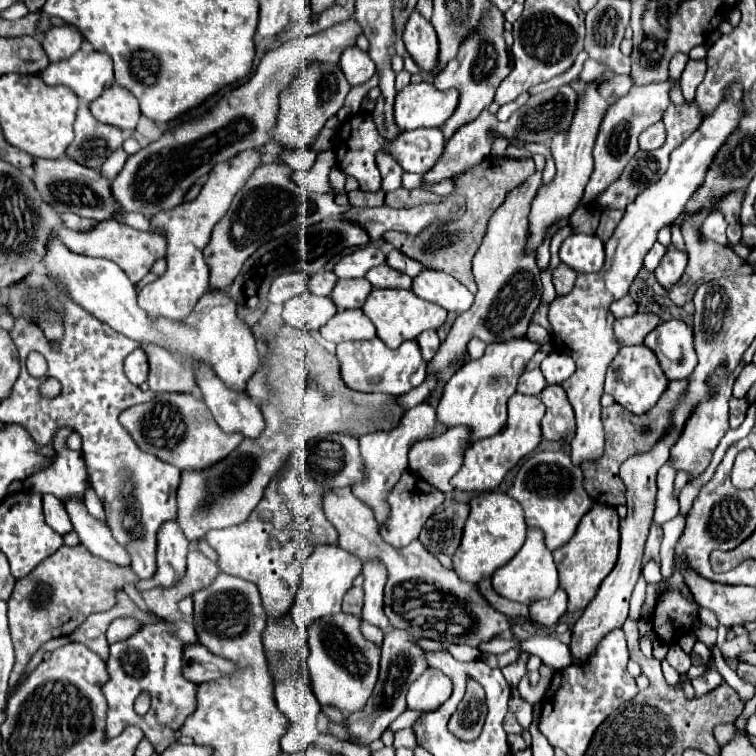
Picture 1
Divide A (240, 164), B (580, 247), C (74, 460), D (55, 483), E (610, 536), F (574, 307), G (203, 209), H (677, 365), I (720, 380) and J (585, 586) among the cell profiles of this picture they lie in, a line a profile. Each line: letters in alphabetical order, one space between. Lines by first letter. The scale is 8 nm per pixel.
A G
B
C D
E J
F
H
I

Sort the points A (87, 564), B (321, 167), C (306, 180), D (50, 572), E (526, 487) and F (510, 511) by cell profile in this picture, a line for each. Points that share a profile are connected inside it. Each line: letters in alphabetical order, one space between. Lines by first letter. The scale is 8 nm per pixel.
A D
B C
E
F

